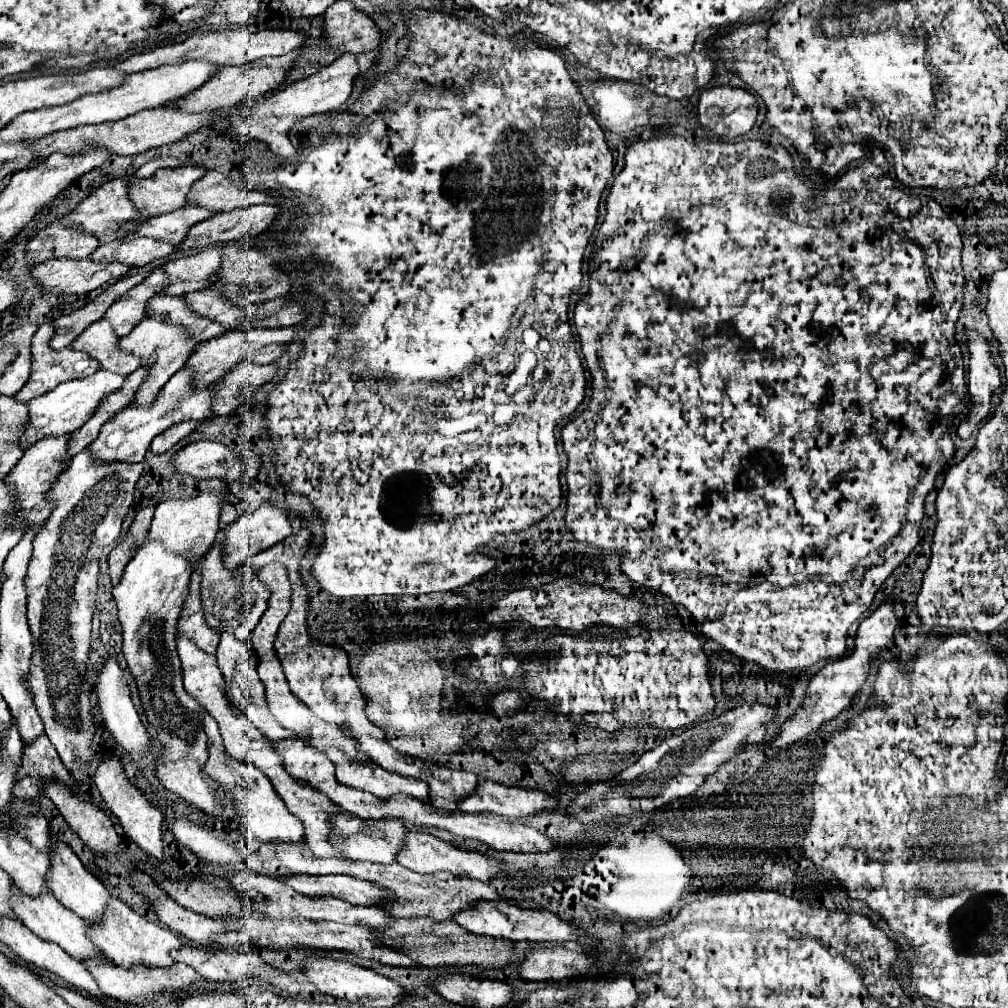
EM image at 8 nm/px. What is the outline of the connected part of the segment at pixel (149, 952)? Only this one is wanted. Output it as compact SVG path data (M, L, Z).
M117 897L109 899L109 909L105 909L101 923L89 923L87 921L87 927L89 927L89 939L93 939L93 943L97 943L97 947L113 963L123 965L123 967L131 967L137 963L151 965L151 967L169 967L171 963L175 963L169 957L169 951L181 947L181 939L171 929L157 925L153 921L147 921L145 917L135 913L131 907L127 907Z

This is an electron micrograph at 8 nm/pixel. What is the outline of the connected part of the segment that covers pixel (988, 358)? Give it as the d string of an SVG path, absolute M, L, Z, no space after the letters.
M965 329L965 339L969 347L969 375L967 375L967 387L973 397L973 405L969 411L969 417L975 425L979 425L991 409L991 395L997 387L1001 387L999 369L991 355L991 343L987 337L977 333L975 329Z

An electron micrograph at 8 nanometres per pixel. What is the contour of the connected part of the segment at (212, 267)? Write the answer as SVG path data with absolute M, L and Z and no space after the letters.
M207 247L195 255L187 255L175 261L167 261L161 269L169 275L169 287L161 295L183 295L189 291L203 291L209 283L217 281L221 265L219 249Z

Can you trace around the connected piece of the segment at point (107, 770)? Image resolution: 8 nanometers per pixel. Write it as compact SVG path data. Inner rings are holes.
M117 755L103 757L103 761L99 763L97 773L95 773L95 785L97 785L105 805L119 819L125 835L131 841L135 841L149 857L163 859L163 841L161 841L163 815L161 815L161 811L157 811L157 807L153 807L153 803L149 803L149 799L145 799L145 795L141 795L141 791L137 791L137 787L131 785L131 781L127 779L127 775L123 771L123 763Z

